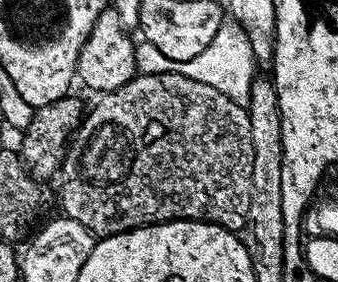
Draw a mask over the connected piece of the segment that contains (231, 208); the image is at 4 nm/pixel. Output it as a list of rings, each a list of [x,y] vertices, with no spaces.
[[[158,72],[155,75],[135,74],[124,85],[99,94],[98,104],[85,112],[84,118],[68,143],[68,157],[61,162],[62,179],[61,214],[72,221],[80,221],[95,237],[119,235],[137,227],[151,227],[154,223],[167,223],[177,219],[191,219],[201,223],[215,223],[235,233],[241,232],[248,217],[248,201],[252,193],[252,121],[245,106],[235,103],[217,92],[211,85],[194,80],[179,72]]]

